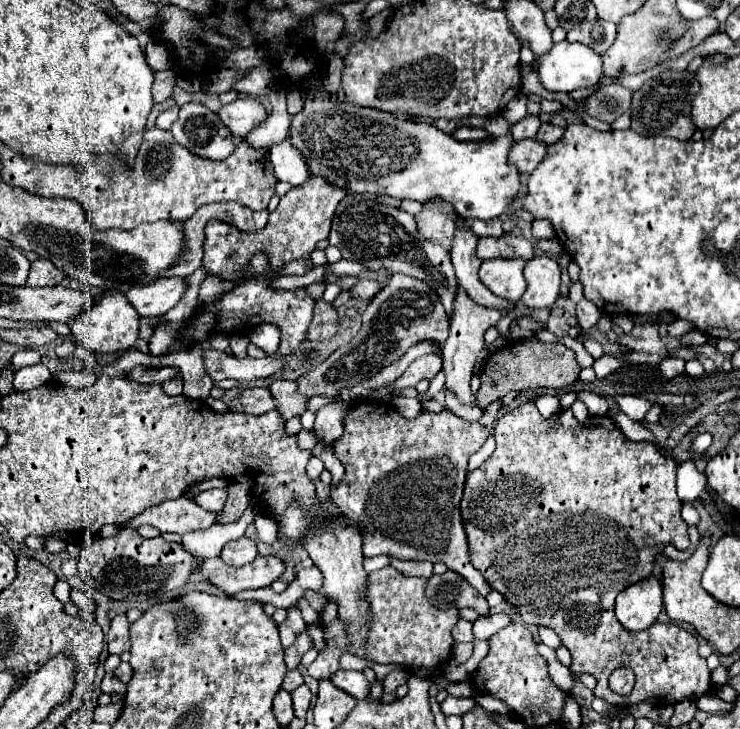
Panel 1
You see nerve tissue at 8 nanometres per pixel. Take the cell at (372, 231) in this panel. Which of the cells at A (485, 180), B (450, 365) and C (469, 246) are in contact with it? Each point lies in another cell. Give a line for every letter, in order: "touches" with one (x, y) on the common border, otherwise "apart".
A: touches (363, 193)
B: touches (453, 299)
C: touches (452, 268)

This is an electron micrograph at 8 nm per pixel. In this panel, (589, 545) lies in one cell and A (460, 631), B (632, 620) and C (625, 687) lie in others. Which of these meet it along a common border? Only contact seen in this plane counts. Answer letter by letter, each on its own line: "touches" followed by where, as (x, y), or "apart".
A: apart
B: touches (615, 613)
C: touches (633, 685)

